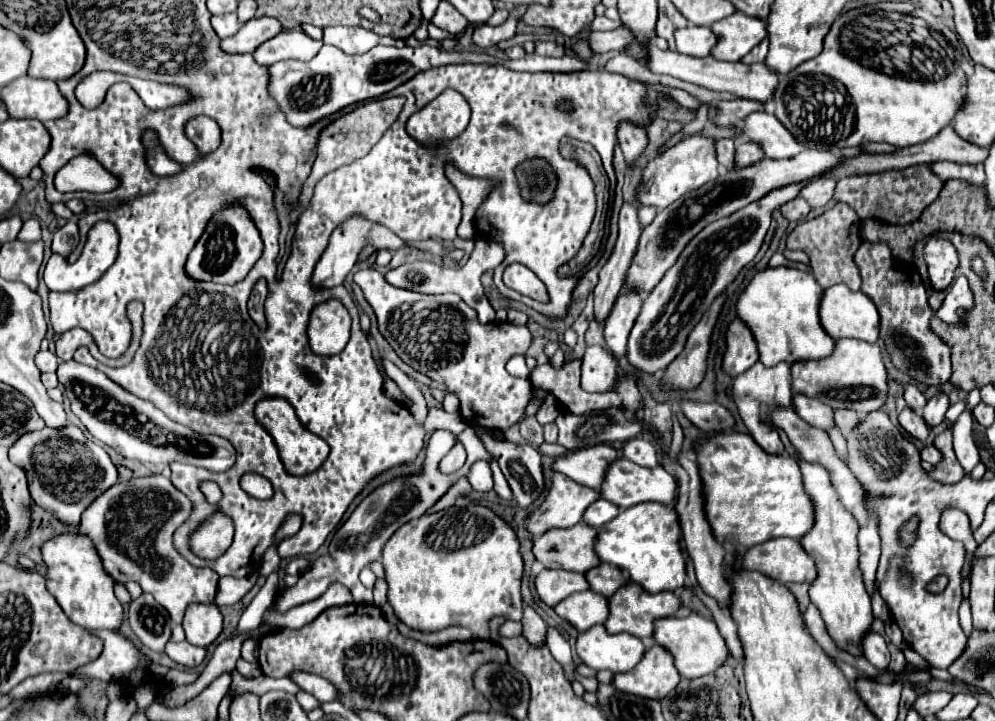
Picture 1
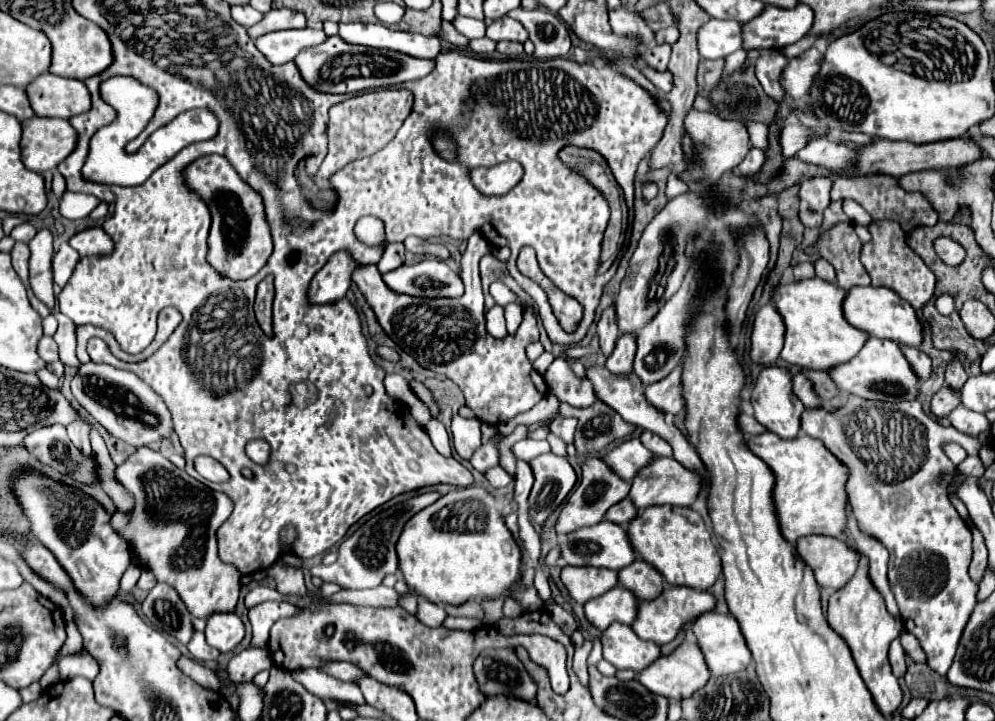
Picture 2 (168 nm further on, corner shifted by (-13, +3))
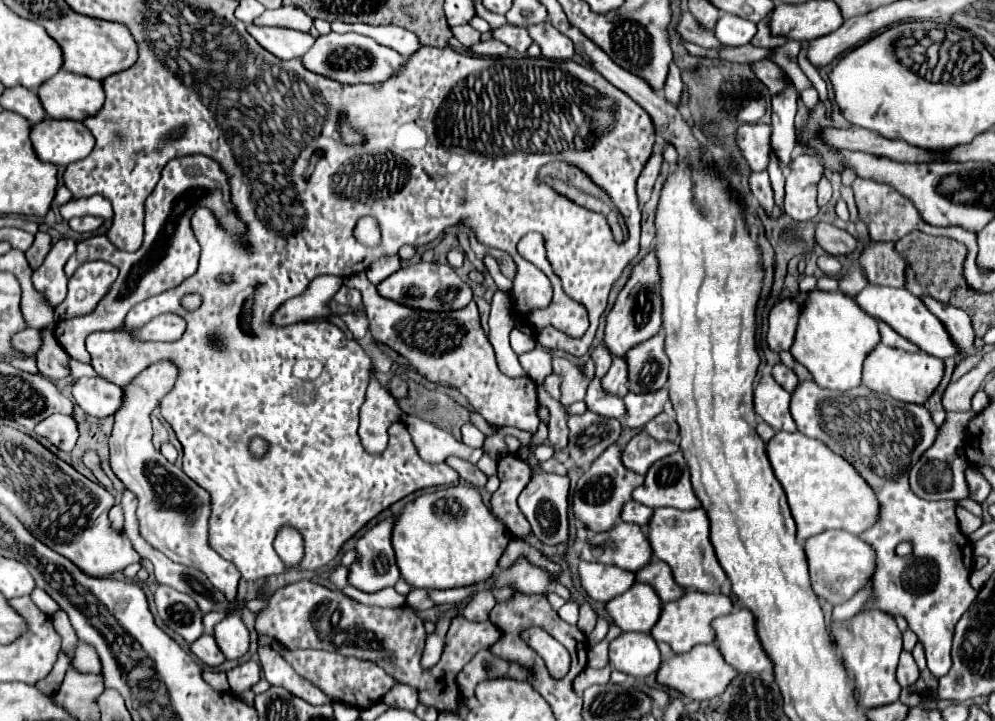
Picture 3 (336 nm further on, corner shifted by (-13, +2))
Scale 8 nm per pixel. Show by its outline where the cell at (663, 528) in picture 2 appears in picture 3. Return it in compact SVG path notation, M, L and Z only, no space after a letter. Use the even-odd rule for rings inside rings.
M658 508L654 510L648 528L646 528L652 552L656 558L666 562L672 568L674 580L678 586L686 590L698 592L718 592L726 574L716 560L714 548L710 544L710 530L708 530L708 516L702 508L696 510L676 510L676 508Z

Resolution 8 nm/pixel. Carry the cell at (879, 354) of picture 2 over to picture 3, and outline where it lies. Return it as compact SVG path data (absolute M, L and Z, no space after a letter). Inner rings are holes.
M878 344L864 360L862 366L862 386L870 388L872 392L888 394L902 402L924 404L926 398L936 390L944 374L944 364L940 358L928 356L926 352L904 352L898 348L890 348L886 344Z

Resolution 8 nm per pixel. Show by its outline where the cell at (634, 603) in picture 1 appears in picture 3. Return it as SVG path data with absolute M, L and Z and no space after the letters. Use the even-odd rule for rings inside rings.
M686 590L680 600L662 604L662 612L654 628L650 630L652 638L656 642L666 642L672 646L676 654L688 652L694 644L710 644L714 640L714 630L710 628L710 622L718 616L724 616L732 610L732 600L720 592L704 594L696 590Z

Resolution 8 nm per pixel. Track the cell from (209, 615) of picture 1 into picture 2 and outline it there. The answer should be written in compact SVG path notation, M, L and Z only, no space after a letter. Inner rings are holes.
M214 613L208 617L206 641L220 653L232 651L244 639L244 623L236 613Z

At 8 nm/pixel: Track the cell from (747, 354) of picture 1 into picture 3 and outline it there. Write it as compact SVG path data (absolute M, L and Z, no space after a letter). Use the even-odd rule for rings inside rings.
M778 300L768 316L766 342L772 352L784 352L794 342L796 322L798 322L800 302L796 300Z

